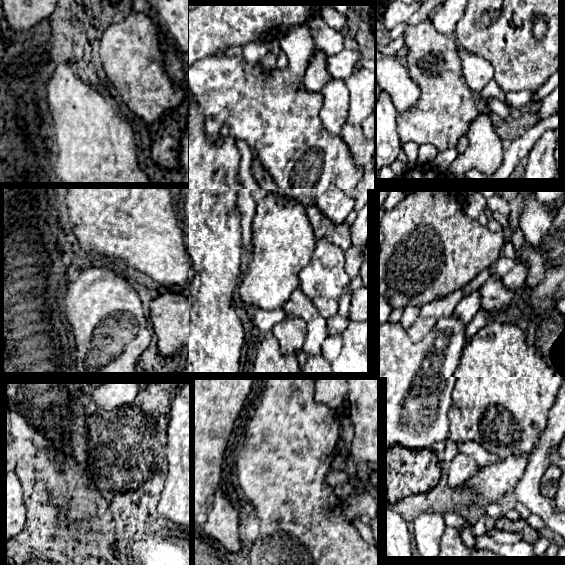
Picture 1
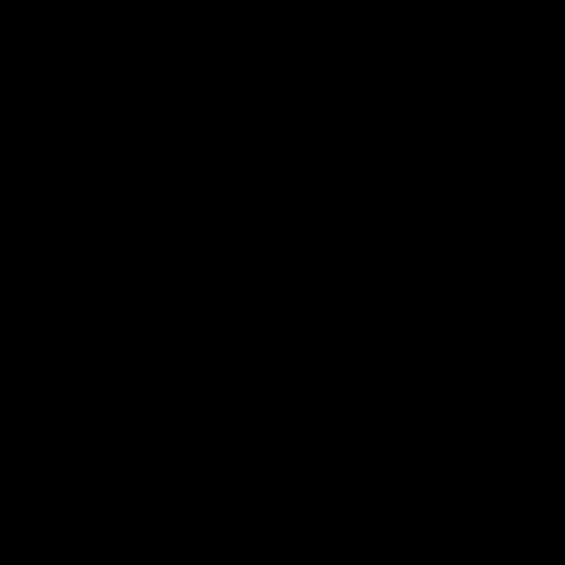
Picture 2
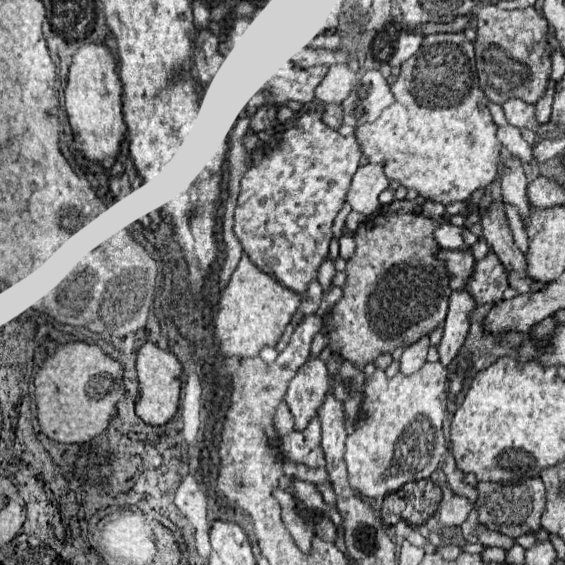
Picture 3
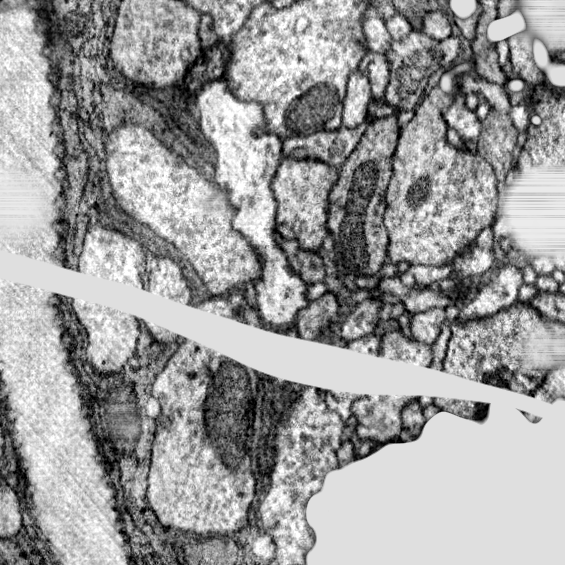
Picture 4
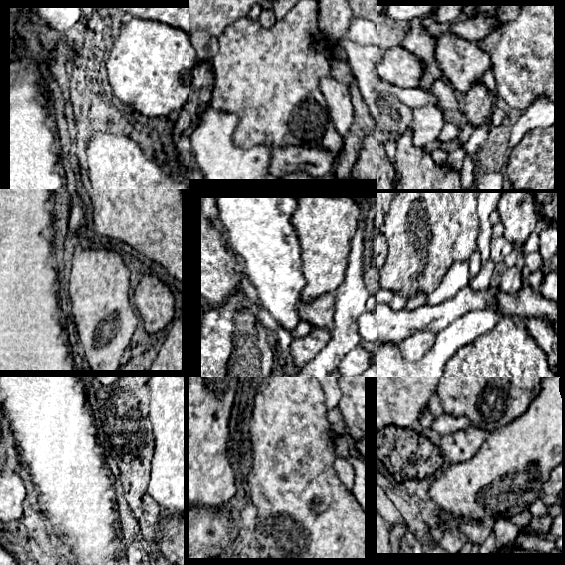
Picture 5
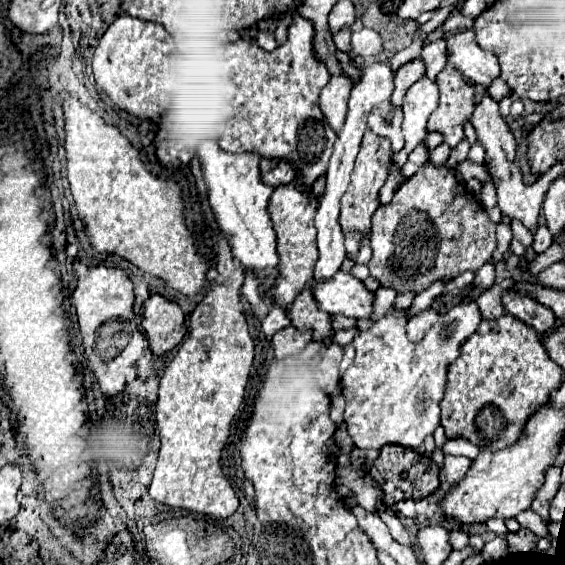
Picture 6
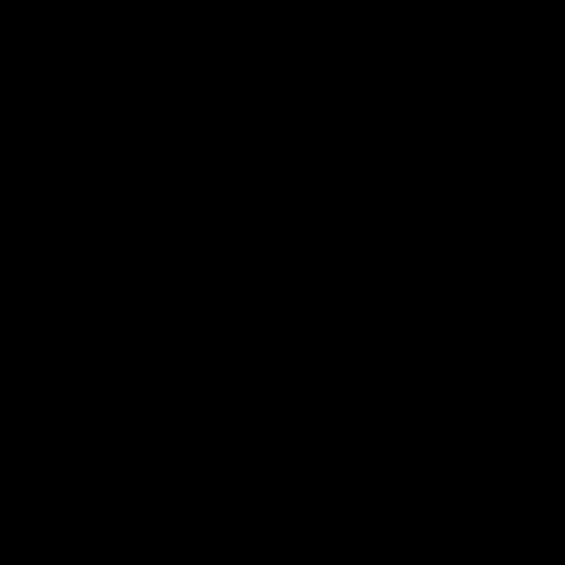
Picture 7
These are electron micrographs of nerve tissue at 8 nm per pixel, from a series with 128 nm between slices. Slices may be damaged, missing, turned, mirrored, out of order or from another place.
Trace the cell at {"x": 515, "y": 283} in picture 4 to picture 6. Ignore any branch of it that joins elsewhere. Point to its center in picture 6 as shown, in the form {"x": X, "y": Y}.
{"x": 393, "y": 390}

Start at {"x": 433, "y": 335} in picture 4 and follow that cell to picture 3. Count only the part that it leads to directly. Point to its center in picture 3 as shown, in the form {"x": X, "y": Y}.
{"x": 413, "y": 359}

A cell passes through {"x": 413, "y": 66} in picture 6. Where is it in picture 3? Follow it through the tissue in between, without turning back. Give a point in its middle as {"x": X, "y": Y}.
{"x": 370, "y": 182}

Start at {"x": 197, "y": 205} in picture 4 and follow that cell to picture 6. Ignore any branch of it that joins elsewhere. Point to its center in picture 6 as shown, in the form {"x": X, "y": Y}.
{"x": 126, "y": 212}

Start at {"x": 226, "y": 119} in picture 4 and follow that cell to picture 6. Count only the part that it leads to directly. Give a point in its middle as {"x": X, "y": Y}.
{"x": 233, "y": 183}

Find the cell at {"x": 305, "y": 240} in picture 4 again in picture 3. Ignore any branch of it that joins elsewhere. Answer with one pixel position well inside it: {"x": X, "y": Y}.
{"x": 253, "y": 312}

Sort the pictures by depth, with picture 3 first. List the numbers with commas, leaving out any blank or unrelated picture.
3, 1, 6, 5, 4

